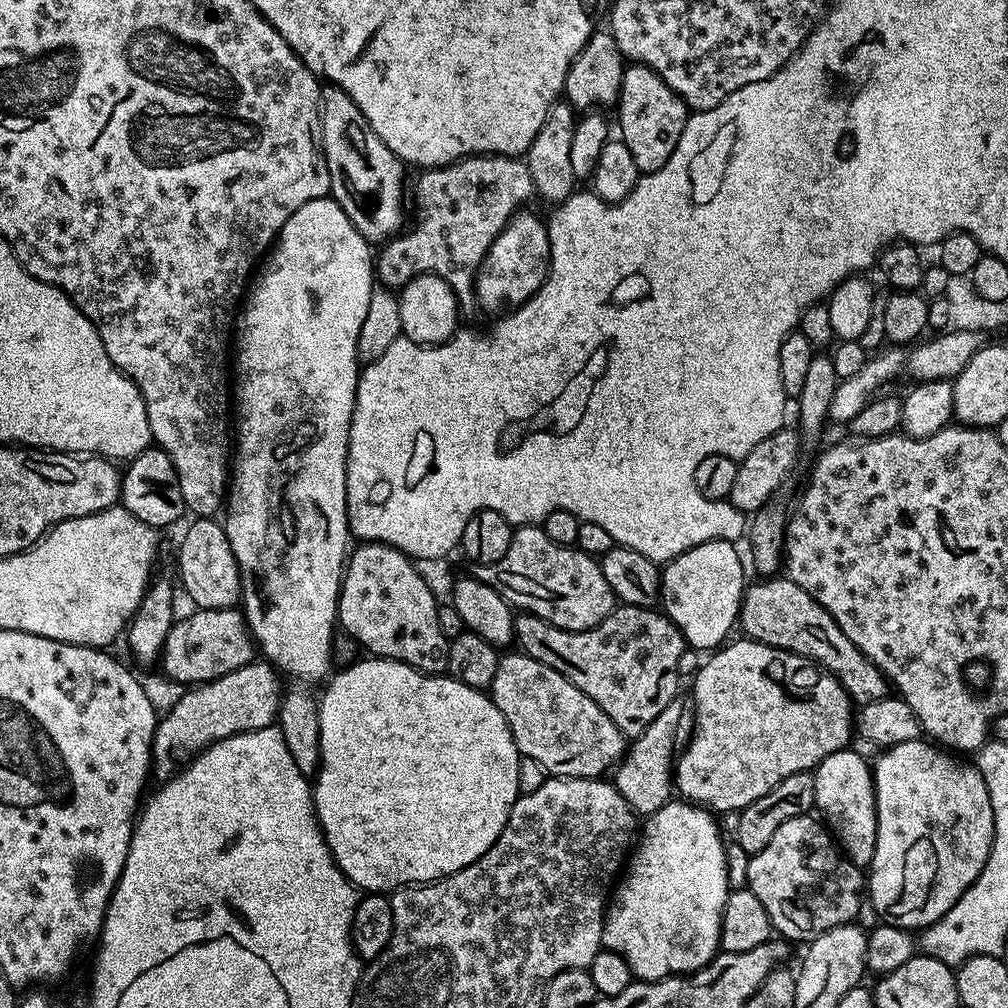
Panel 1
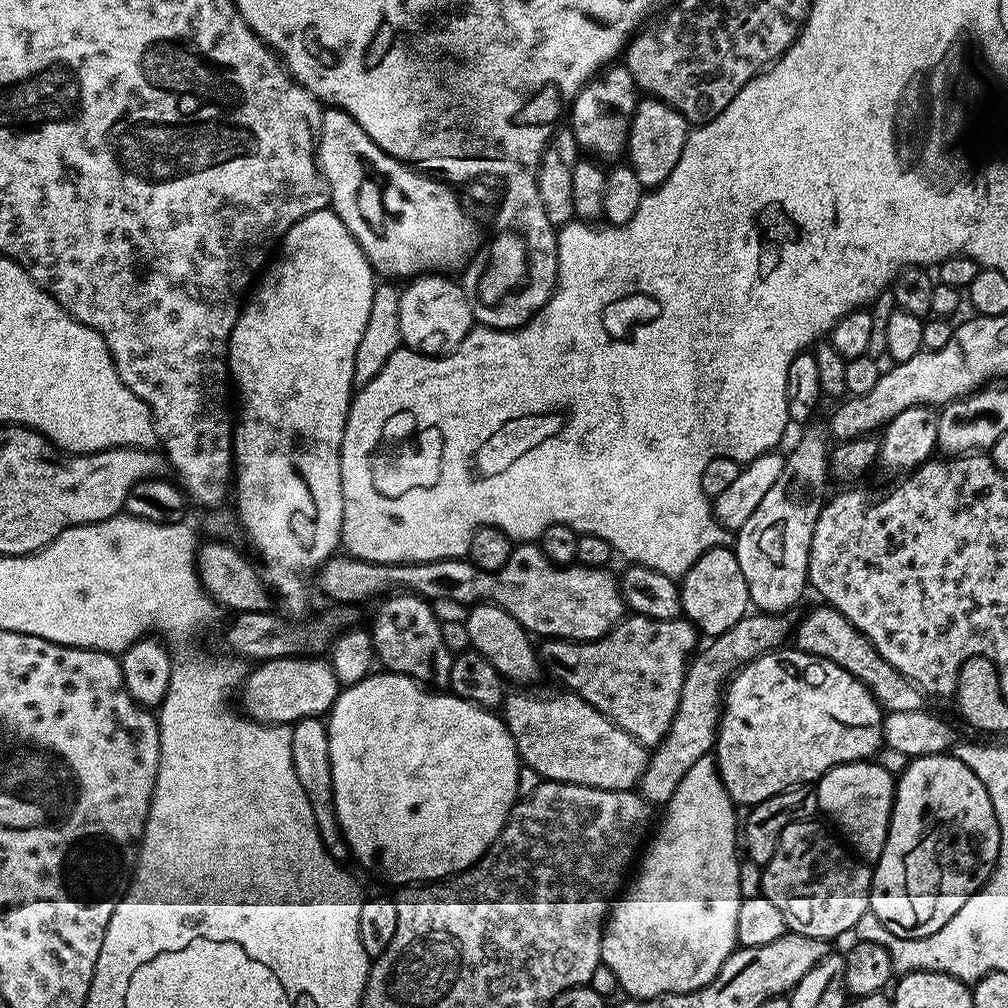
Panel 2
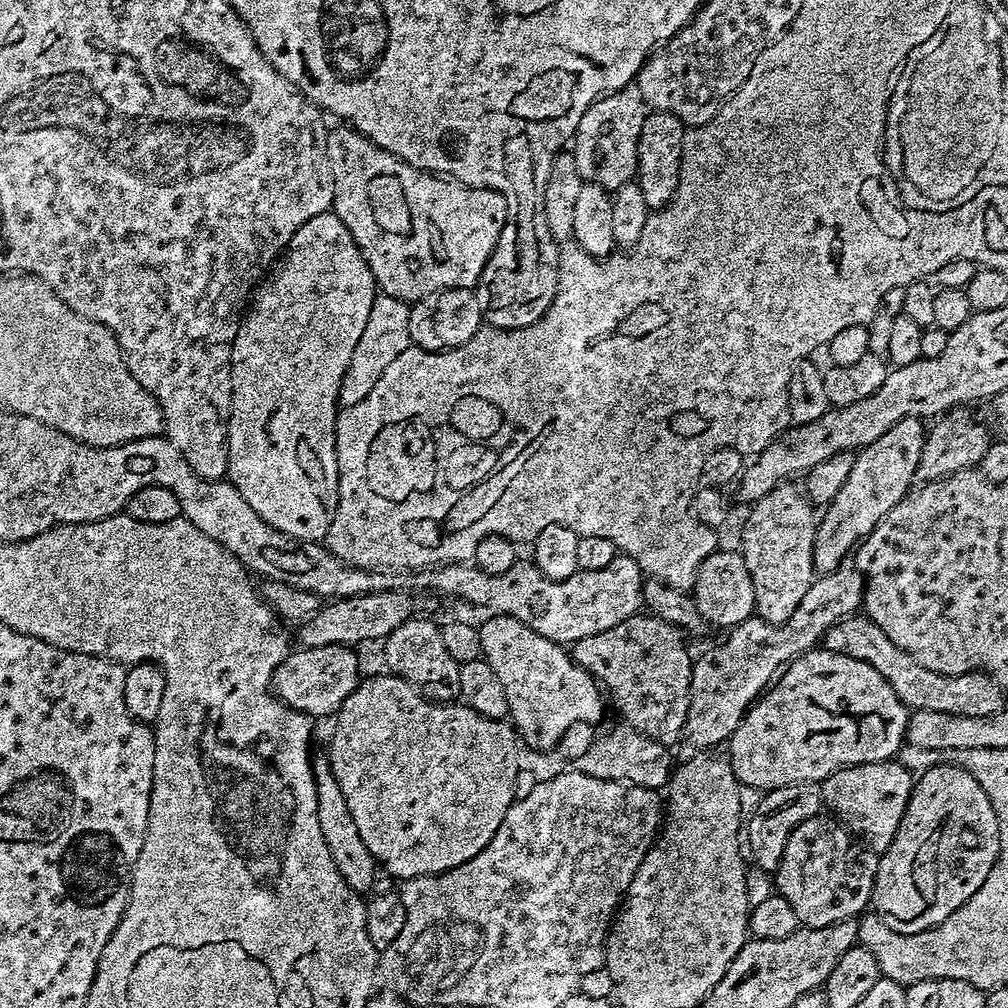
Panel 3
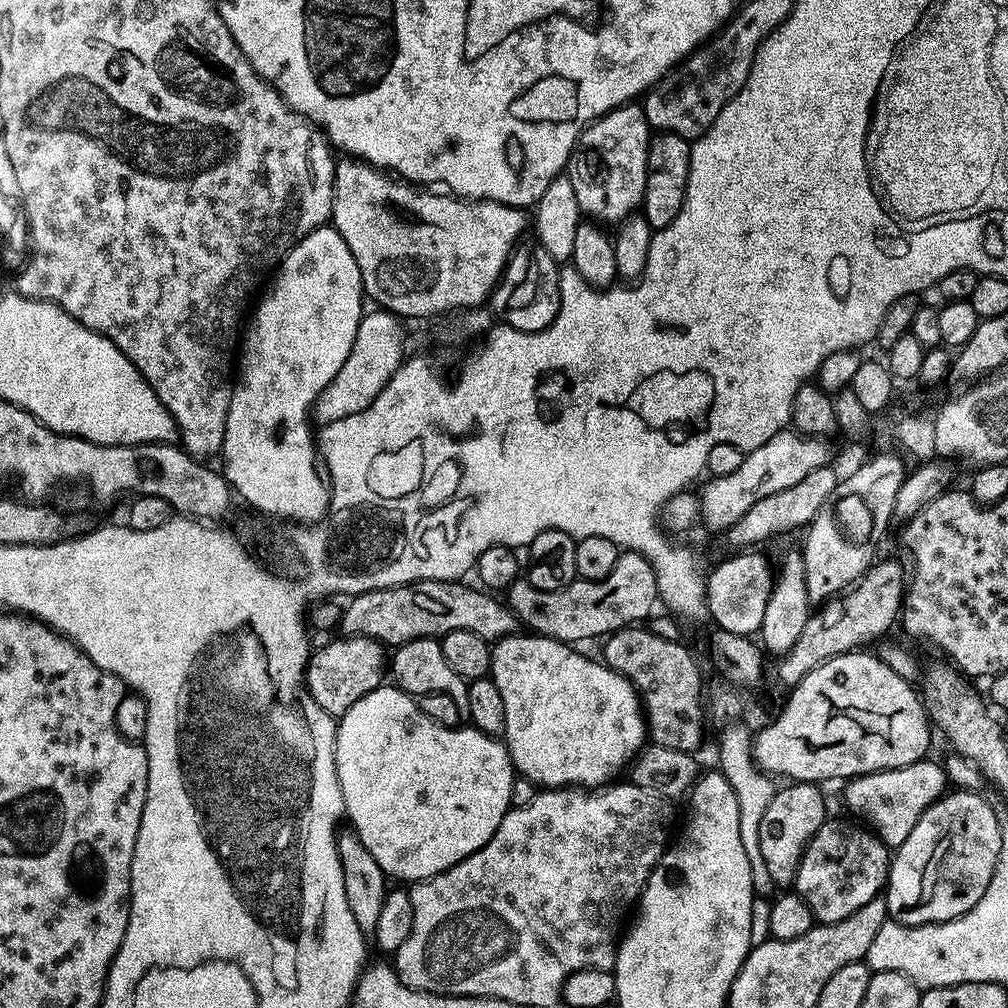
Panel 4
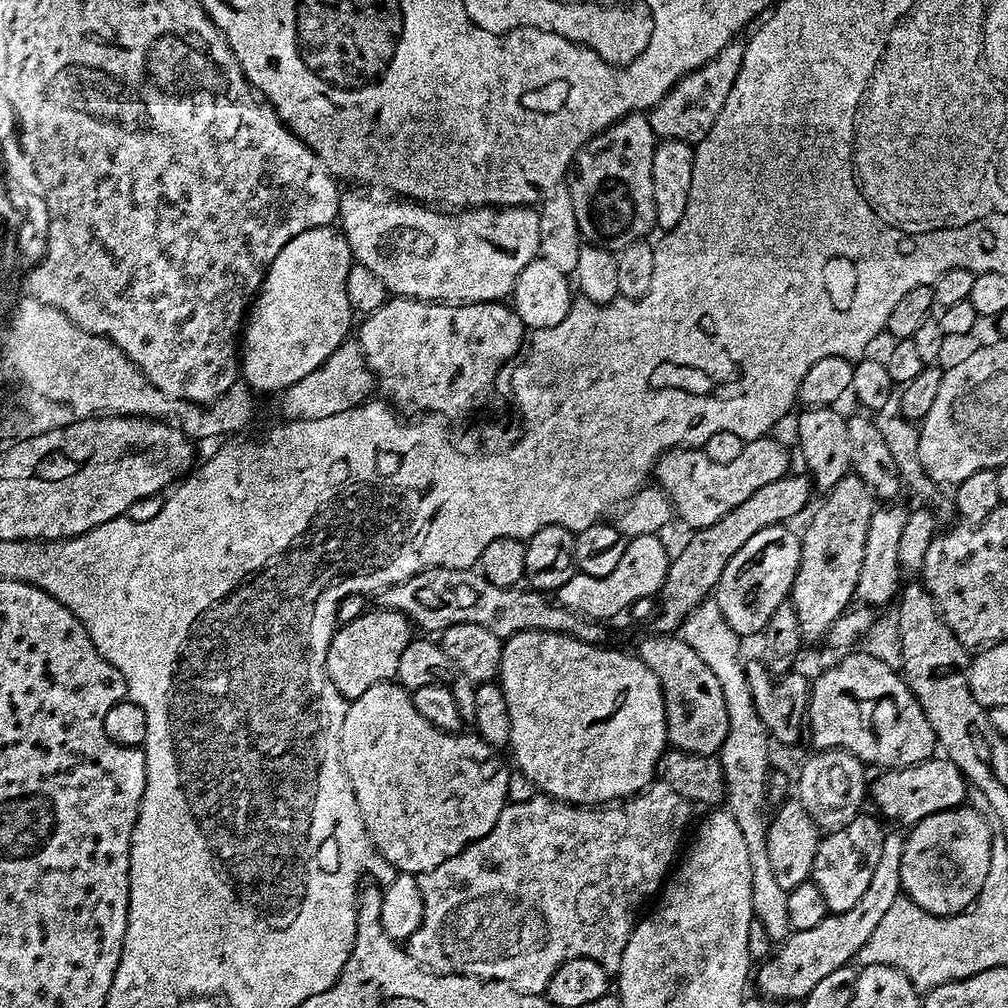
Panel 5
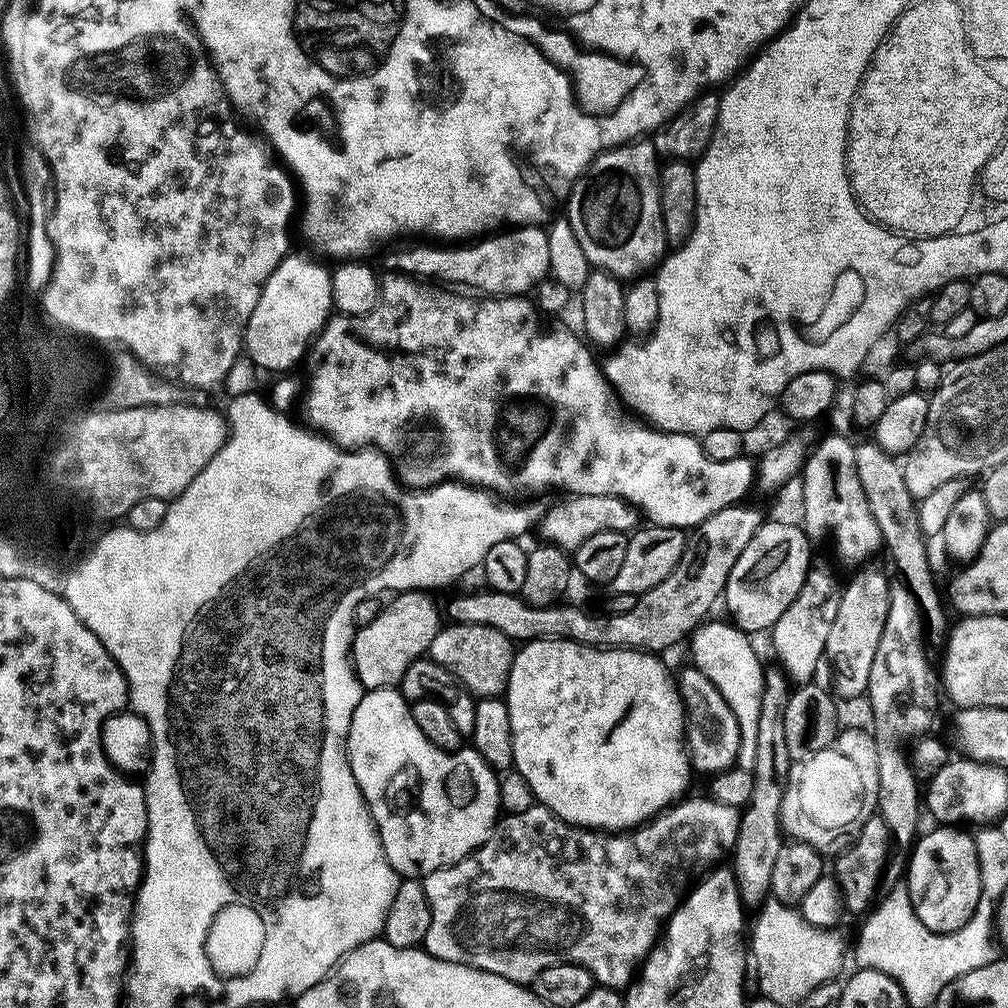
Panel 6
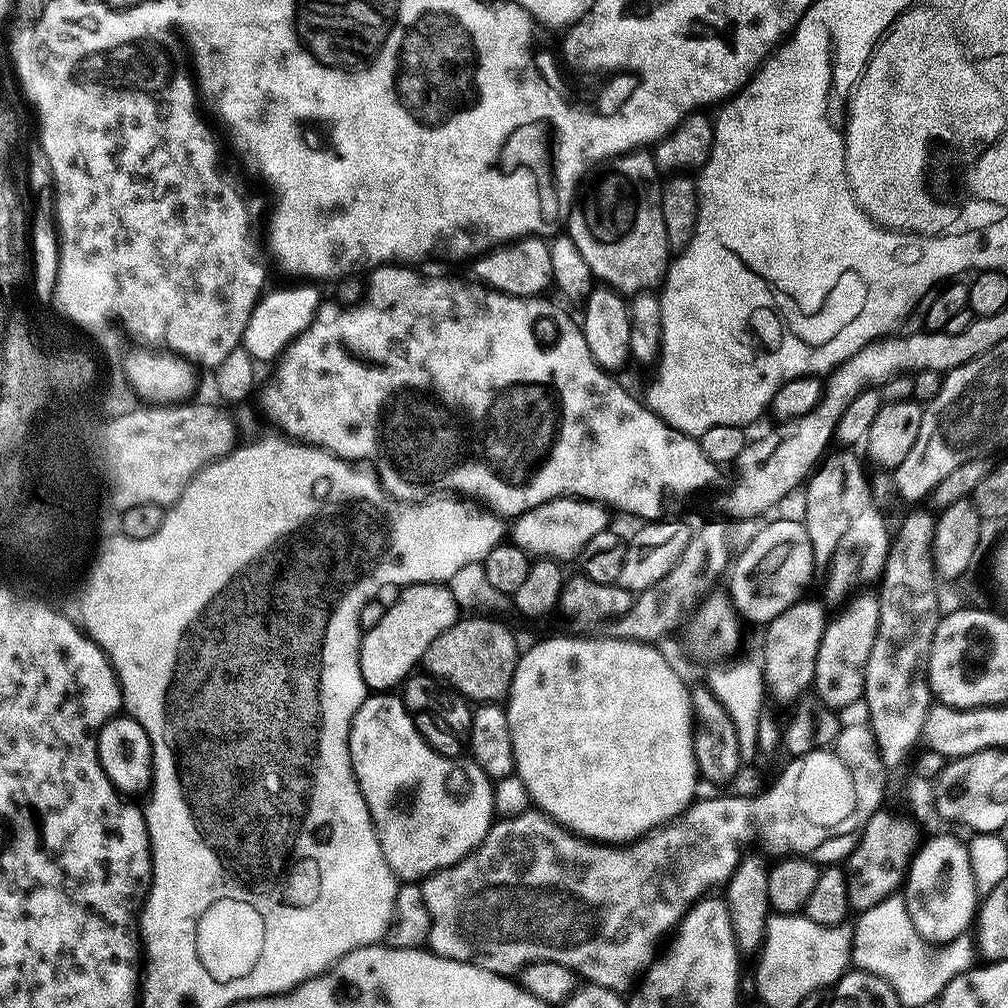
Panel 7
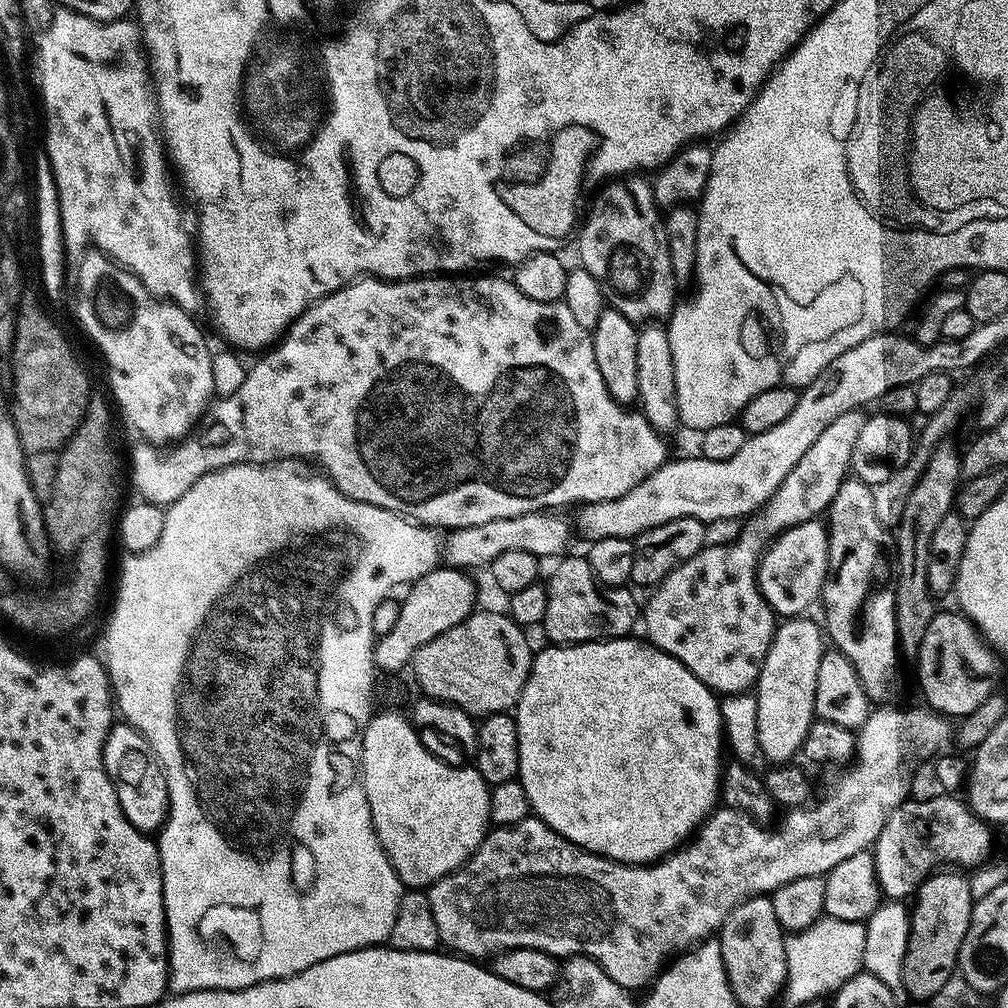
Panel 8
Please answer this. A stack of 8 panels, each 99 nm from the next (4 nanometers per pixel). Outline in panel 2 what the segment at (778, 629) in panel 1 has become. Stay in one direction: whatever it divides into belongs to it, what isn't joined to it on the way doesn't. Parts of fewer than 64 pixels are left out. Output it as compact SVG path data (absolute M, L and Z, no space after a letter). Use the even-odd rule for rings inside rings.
M827 606L819 607L814 609L797 628L795 625L795 647L802 652L809 652L811 656L820 656L824 660L834 662L838 667L847 670L870 689L873 698L880 703L885 713L925 707L925 693L910 683L898 670L894 670L894 666L890 666L890 662L886 662L886 658L878 654L874 645L844 615Z

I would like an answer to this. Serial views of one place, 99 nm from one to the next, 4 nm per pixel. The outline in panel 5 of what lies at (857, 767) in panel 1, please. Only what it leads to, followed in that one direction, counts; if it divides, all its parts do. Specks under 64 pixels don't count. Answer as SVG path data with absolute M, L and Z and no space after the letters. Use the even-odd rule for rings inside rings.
M933 758L906 768L890 768L876 777L870 784L870 798L888 818L907 826L915 826L930 814L938 813L937 808L924 808L924 792L956 792L956 800L948 800L949 808L959 807L968 796L964 778L957 766L947 758Z

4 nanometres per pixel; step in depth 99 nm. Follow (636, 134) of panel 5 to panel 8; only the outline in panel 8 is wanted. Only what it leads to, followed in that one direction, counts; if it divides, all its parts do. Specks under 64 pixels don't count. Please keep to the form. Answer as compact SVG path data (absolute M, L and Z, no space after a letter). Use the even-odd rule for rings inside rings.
M629 174L613 178L601 188L604 189L593 198L592 205L588 208L588 217L585 220L583 217L578 228L579 263L587 272L594 274L604 292L605 301L626 314L626 318L630 318L633 324L643 326L671 317L672 310L678 303L678 285L670 266L670 246L666 242L664 216L656 204L649 177L644 174Z

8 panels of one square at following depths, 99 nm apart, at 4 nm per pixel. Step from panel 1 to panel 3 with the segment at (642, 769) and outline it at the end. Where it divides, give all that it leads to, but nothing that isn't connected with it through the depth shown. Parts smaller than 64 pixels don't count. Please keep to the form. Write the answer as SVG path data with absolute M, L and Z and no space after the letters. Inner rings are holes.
M841 566L836 572L817 575L812 581L810 590L798 604L798 610L784 624L771 624L758 615L727 629L724 641L717 648L708 648L701 656L695 657L690 678L690 710L686 714L684 735L678 745L678 756L681 761L689 760L699 752L719 749L731 740L734 730L747 715L749 708L772 687L780 678L780 673L787 669L792 661L806 652L811 652L823 641L828 632L837 624L851 620L861 611L864 603L864 576L854 566Z

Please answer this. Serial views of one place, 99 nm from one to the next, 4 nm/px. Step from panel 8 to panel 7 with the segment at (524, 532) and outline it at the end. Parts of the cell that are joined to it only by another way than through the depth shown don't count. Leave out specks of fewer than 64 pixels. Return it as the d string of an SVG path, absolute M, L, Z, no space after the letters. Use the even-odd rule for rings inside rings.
M575 495L559 496L557 500L541 499L531 507L523 509L510 524L511 543L536 558L565 562L575 561L581 550L597 534L609 531L609 509L594 500L581 500ZM512 532L512 536L511 536Z

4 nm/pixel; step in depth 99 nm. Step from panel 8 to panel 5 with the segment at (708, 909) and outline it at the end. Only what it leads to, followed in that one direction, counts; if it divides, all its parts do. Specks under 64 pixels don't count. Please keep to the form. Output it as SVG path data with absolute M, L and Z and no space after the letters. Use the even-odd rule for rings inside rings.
M822 750L819 751L816 755L818 756L810 757L809 760L806 761L805 764L801 766L800 781L798 781L797 784L795 781L794 784L794 796L795 799L799 800L803 808L806 809L807 812L810 814L810 818L812 819L812 821L816 823L817 828L823 830L825 833L836 832L839 830L839 828L845 828L845 826L847 826L850 822L854 822L854 818L856 816L861 815L863 808L860 807L862 807L864 804L864 798L866 802L866 797L869 795L870 792L870 776L867 776L867 774L864 773L864 771L866 771L866 765L864 761L859 760L859 758L853 755L852 752L846 752L843 750ZM663 782L653 783L644 791L623 801L622 806L577 806L565 804L563 800L553 800L552 797L543 794L530 798L530 802L505 803L502 814L498 822L494 822L490 834L467 845L457 856L442 862L442 866L434 866L434 870L421 872L416 876L418 886L422 890L424 917L420 929L406 941L406 951L415 958L421 968L427 968L429 972L435 972L438 976L476 976L480 980L498 980L501 984L509 984L514 990L527 996L544 996L554 970L558 970L562 962L570 962L570 958L590 958L601 964L609 974L619 973L622 954L632 941L632 931L636 929L645 911L644 903L655 892L657 895L661 891L681 851L680 843L683 842L684 831L692 820L692 812L693 805L689 804L686 798L682 798L682 794L674 794L674 790L670 790Z

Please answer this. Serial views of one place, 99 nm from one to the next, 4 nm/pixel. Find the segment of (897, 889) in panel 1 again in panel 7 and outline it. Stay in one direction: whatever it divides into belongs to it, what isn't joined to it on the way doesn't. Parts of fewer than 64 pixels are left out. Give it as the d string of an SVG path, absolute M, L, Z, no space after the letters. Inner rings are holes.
M936 836L919 845L908 866L902 885L904 905L910 914L910 922L924 943L943 946L961 939L964 932L973 927L978 911L978 885L971 872L968 845L952 836Z

